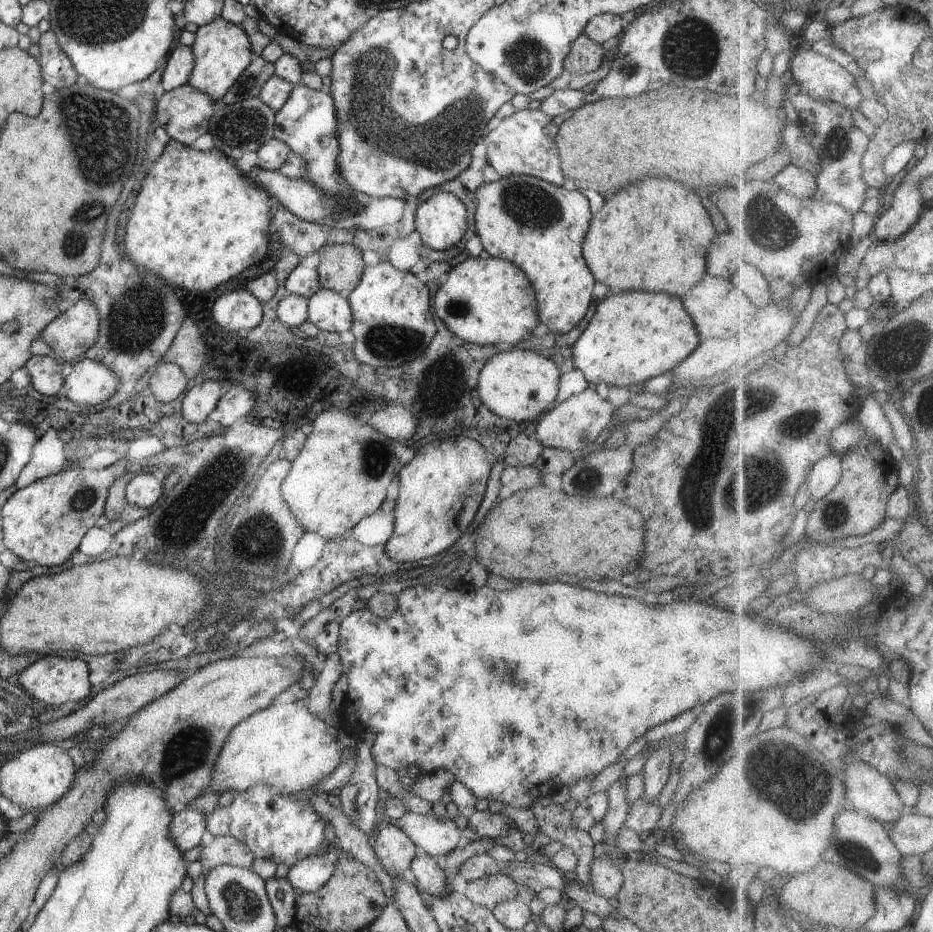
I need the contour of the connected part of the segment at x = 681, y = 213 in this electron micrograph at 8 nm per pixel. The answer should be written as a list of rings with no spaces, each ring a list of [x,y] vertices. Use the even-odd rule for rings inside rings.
[[[646,178],[634,184],[624,186],[622,190],[617,190],[614,196],[606,198],[604,206],[598,212],[593,213],[588,232],[582,241],[583,257],[592,271],[594,278],[602,284],[611,288],[612,294],[620,291],[652,291],[657,293],[666,293],[671,295],[684,296],[696,283],[699,283],[706,275],[706,255],[711,245],[712,239],[717,235],[720,225],[714,214],[714,210],[708,205],[707,201],[698,195],[697,190],[684,186],[680,182],[672,182],[668,178],[658,180],[658,178]]]

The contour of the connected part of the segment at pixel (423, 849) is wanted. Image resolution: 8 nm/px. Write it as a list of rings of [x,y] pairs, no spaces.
[[[406,811],[400,818],[389,821],[402,830],[422,854],[437,858],[452,852],[460,840],[461,829],[449,818],[435,814],[419,815]]]

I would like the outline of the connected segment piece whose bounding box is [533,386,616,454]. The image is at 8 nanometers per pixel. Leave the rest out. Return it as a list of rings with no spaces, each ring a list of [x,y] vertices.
[[[593,386],[577,395],[570,395],[558,406],[553,405],[546,411],[534,429],[534,437],[544,447],[554,447],[578,454],[586,446],[590,446],[602,430],[610,426],[615,412],[614,405],[603,399]]]

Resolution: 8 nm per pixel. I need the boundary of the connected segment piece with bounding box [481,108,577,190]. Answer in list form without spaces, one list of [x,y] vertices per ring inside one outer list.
[[[526,108],[516,110],[511,116],[505,116],[500,125],[481,141],[484,141],[487,146],[487,162],[500,177],[528,175],[572,190],[577,184],[562,176],[557,149],[558,134],[559,126],[545,112],[540,109]]]

